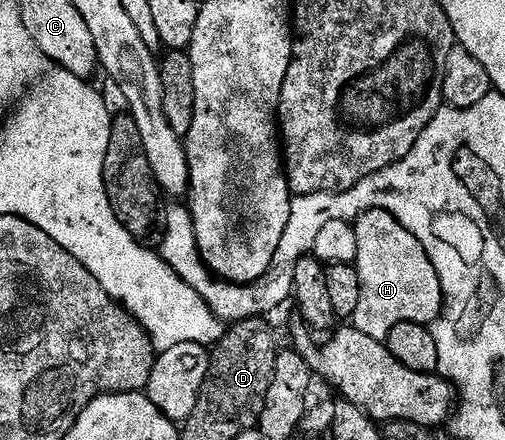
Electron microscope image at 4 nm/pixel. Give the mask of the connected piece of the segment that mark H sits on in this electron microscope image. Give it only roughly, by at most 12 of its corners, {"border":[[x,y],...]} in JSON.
{"border":[[380,208],[354,221],[353,326],[386,341],[443,312],[425,246]]}

